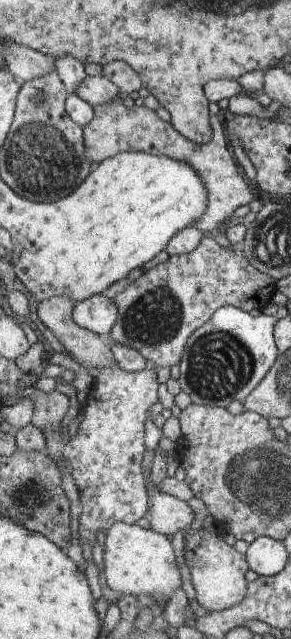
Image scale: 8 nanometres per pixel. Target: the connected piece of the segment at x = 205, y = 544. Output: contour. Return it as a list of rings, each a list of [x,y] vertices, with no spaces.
[[[206,528],[187,530],[184,534],[186,562],[192,570],[192,586],[196,592],[197,602],[209,611],[225,611],[239,605],[249,592],[247,574],[251,570],[247,555],[226,544],[222,536]]]

